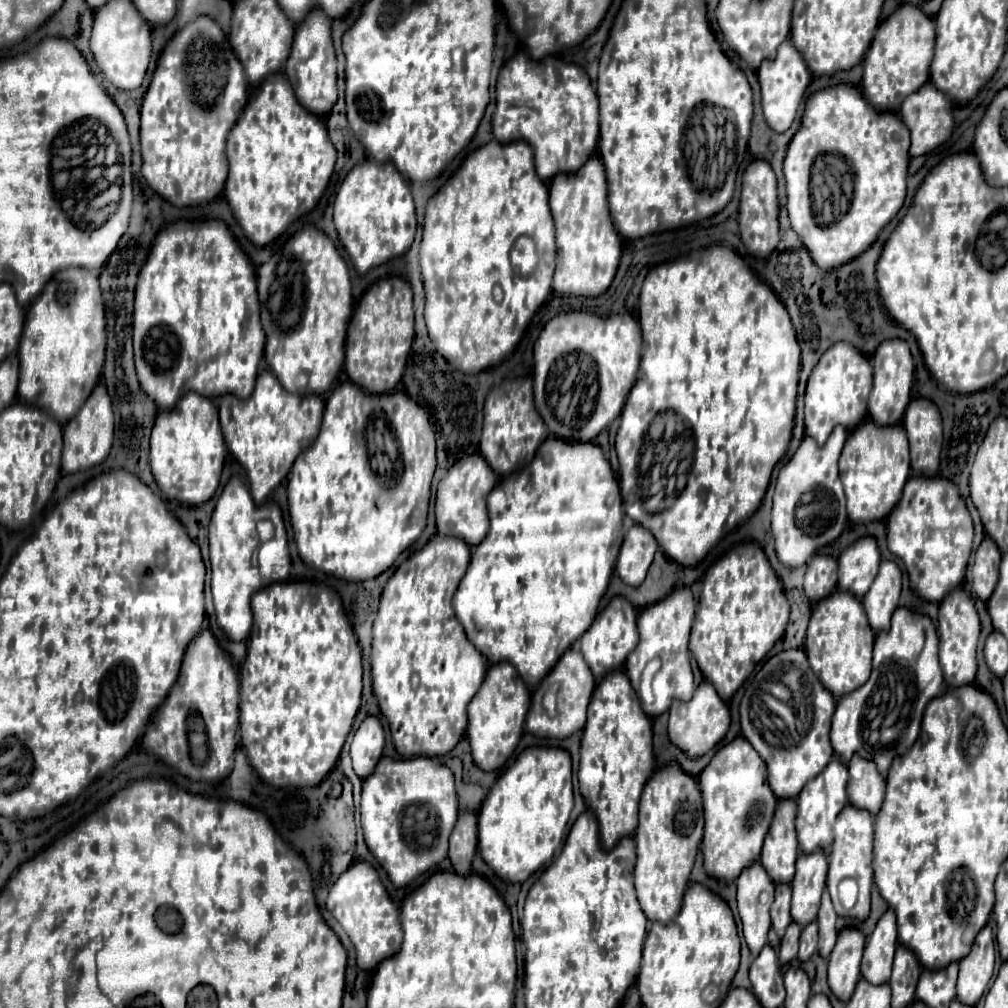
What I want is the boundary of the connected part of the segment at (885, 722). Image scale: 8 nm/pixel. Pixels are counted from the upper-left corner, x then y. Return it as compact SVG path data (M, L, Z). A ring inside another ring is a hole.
M895 609L891 629L875 639L873 673L869 681L837 701L831 723L831 745L843 763L855 753L875 761L881 775L887 775L891 761L907 753L917 741L927 703L941 695L943 673L937 659L939 637L927 617L913 615L909 609Z

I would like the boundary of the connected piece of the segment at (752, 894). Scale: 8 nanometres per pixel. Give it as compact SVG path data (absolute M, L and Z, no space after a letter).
M761 863L751 865L737 879L737 903L743 923L743 935L753 957L767 945L767 933L771 929L771 901L775 885L769 879Z

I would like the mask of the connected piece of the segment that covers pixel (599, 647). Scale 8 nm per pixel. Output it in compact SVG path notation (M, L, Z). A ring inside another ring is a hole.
M615 597L609 603L609 607L605 607L595 617L593 625L581 637L581 653L583 653L589 669L593 671L593 675L597 679L601 679L603 675L623 667L623 663L627 661L627 653L631 653L631 649L635 649L635 645L639 643L639 633L637 633L635 621L637 621L635 607L625 597Z

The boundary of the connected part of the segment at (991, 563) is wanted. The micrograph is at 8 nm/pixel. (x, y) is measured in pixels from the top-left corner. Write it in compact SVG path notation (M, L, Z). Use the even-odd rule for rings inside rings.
M985 537L975 555L975 565L973 565L973 589L977 599L985 603L989 601L999 581L999 561L1001 561L1001 551L989 537Z

